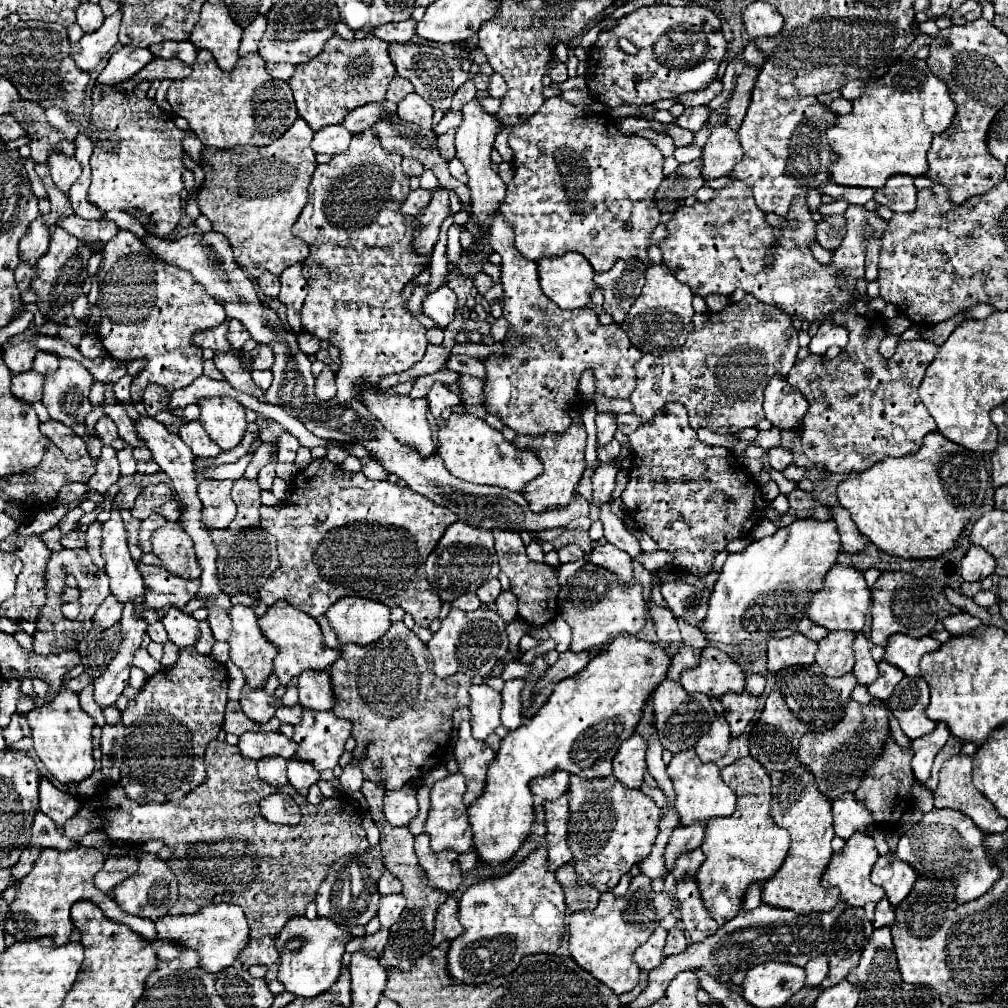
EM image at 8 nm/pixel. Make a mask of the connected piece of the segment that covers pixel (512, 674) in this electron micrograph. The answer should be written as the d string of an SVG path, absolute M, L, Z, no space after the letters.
M514 660L514 662L508 662L508 664L504 666L502 678L504 678L504 680L510 680L510 678L528 678L530 672L532 672L530 666L522 666L518 660Z

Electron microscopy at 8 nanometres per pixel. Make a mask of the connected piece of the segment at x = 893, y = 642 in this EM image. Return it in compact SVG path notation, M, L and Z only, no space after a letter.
M894 634L892 638L888 638L884 660L900 668L908 676L920 676L920 658L938 648L940 642L932 636L914 638L906 634Z

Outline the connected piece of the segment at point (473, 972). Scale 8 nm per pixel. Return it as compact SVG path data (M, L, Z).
M536 848L510 874L470 886L462 894L462 900L458 906L460 906L458 918L460 918L460 924L464 926L464 932L452 940L450 952L448 952L448 968L452 976L456 976L456 980L464 980L468 984L490 982L502 974L510 974L520 964L522 956L536 954L536 952L552 954L558 950L562 942L564 914L566 914L564 890L554 878L554 872L548 870L548 850L546 848Z

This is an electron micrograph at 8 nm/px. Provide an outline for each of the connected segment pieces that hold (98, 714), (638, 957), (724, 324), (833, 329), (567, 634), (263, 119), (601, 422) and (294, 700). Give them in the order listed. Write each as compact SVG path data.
M92 684L86 686L86 688L80 692L80 706L82 706L82 710L84 710L86 714L90 714L90 716L100 724L100 726L104 724L102 708L94 702L94 688L92 688Z
M656 928L654 934L648 938L648 942L644 942L638 948L638 952L634 954L634 960L642 970L654 970L662 964L662 960L666 958L664 956L666 936L668 936L668 932L664 928Z
M746 294L742 302L732 302L722 312L694 314L694 330L688 334L688 340L682 348L666 356L644 354L640 364L636 364L638 382L630 396L634 406L632 412L640 418L642 424L648 424L668 402L680 402L688 410L694 430L708 428L714 434L738 434L748 426L756 426L764 418L764 388L770 376L788 376L792 364L796 362L798 348L798 330L792 326L792 318L786 312L756 300L752 294Z
M822 324L816 336L810 340L808 348L812 354L824 354L830 346L844 348L848 344L848 330L836 324Z
M556 616L552 622L546 624L550 636L556 640L556 650L558 652L564 652L564 650L570 650L570 638L572 638L572 630L570 626L560 618Z
M200 48L192 76L174 80L166 98L172 110L188 120L204 146L220 150L234 148L238 144L268 146L278 140L298 118L290 86L274 80L266 72L266 64L258 54L242 56L232 72L222 72L214 56Z
M596 414L596 428L598 428L598 446L606 446L616 432L614 414Z
M294 677L292 682L288 684L286 688L286 694L284 694L284 698L282 698L282 704L284 704L284 706L291 707L299 703L298 690L296 687L297 684L298 677Z

